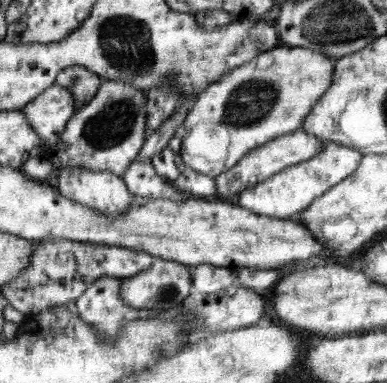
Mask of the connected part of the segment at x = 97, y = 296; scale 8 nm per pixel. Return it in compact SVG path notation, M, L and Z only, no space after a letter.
M98 277L92 284L86 287L86 290L76 300L78 307L76 312L83 321L96 329L96 336L104 340L104 344L113 345L124 336L124 328L128 328L128 323L135 323L136 320L152 320L155 313L149 310L136 310L130 308L121 297L120 287L122 279L114 277Z

